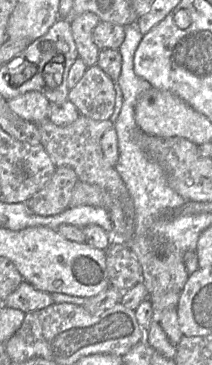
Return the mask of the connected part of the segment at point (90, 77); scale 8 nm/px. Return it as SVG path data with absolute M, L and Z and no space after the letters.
M97 65L88 67L68 93L68 100L81 115L97 121L110 120L115 98L114 81Z

